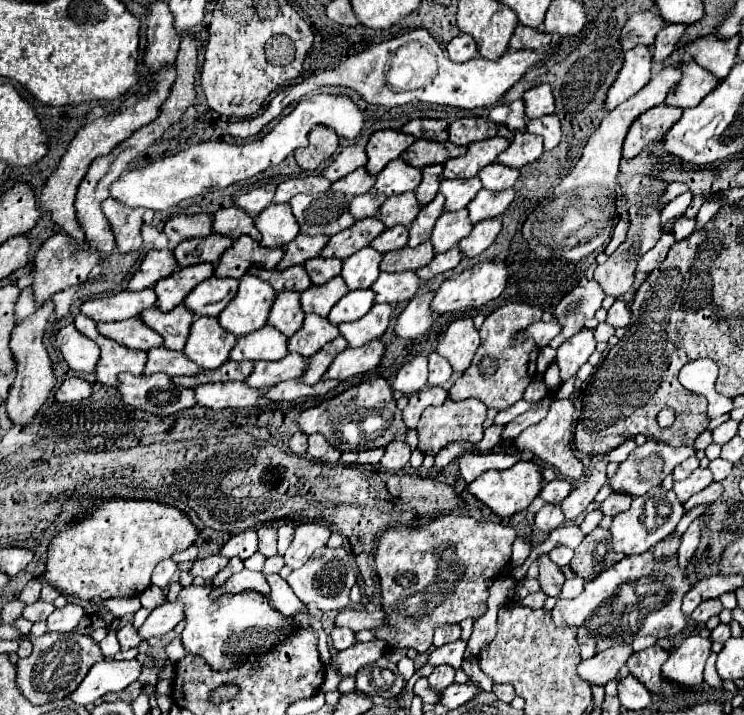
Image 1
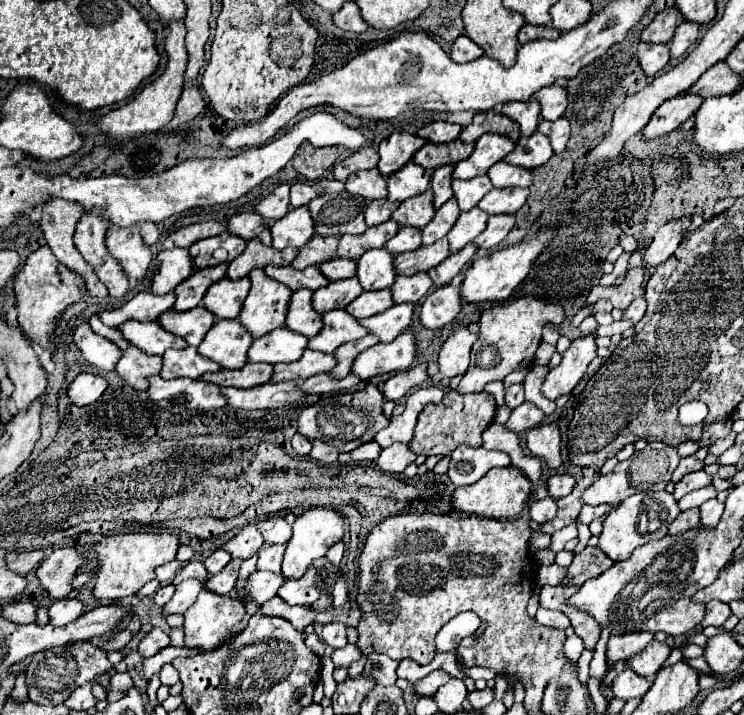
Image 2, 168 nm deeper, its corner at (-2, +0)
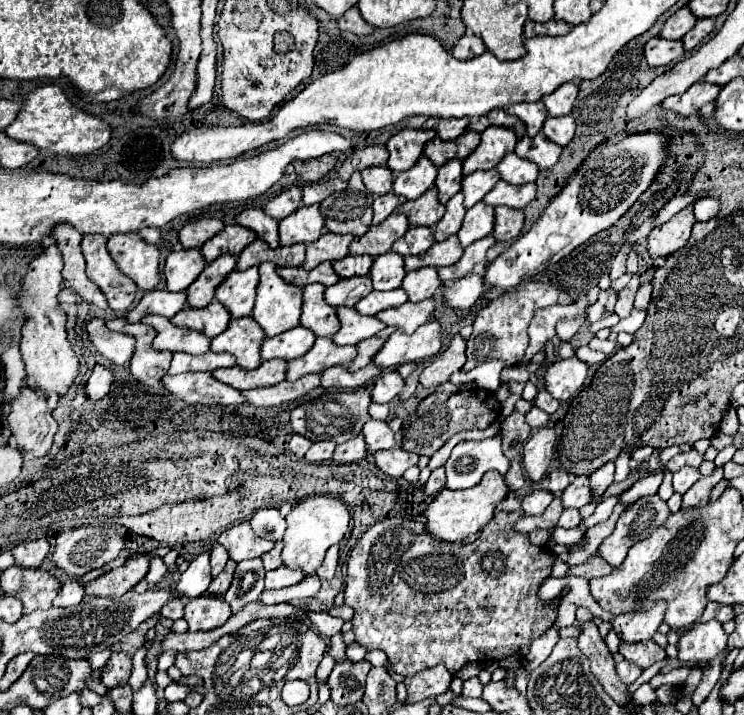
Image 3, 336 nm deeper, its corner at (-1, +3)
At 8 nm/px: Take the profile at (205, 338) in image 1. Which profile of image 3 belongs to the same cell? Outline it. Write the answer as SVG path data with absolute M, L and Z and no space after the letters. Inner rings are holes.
M233 318L229 328L215 336L211 342L213 352L229 352L237 358L241 368L253 370L261 366L261 344L265 340L265 332L261 326L251 318Z

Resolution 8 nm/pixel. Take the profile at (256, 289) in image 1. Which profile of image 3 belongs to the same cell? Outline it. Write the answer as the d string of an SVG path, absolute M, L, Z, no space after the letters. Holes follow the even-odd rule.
M265 262L259 266L259 276L261 282L257 286L257 302L253 308L253 318L255 322L265 330L267 336L277 336L281 332L287 332L295 326L299 326L299 316L301 316L301 304L303 304L303 290L299 286L287 284L279 274L277 266L273 262Z

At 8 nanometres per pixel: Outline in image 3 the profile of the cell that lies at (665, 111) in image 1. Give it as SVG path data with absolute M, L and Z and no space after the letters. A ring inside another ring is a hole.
M699 80L685 94L681 94L681 96L669 96L663 102L663 108L673 110L673 112L683 114L683 116L689 116L689 114L697 112L703 104L715 100L717 94L719 94L719 90L721 88L717 84L709 84L705 80Z

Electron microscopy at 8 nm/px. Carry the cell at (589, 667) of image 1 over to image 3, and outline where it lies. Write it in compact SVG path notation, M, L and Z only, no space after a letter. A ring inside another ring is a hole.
M657 602L651 610L635 610L635 612L629 612L629 614L615 616L613 630L625 642L649 640L657 632L659 624L663 622L665 608L667 608L665 602Z

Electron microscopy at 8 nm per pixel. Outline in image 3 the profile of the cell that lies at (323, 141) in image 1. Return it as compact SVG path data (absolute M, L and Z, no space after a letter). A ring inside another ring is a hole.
M325 154L325 158L313 158L309 162L293 162L299 180L307 184L319 182L325 174L329 174L335 168L335 164L337 164L335 154Z

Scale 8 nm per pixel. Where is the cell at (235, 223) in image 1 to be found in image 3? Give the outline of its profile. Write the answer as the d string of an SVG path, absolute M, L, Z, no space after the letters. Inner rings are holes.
M249 208L243 210L237 216L237 224L251 228L261 240L265 240L271 248L279 248L279 222L271 216L267 216L263 210L259 208Z

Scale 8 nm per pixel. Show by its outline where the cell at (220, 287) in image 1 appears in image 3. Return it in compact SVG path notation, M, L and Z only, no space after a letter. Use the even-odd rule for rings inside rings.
M257 266L249 270L233 270L217 288L215 298L233 314L233 318L249 316L255 306L255 288L259 284Z

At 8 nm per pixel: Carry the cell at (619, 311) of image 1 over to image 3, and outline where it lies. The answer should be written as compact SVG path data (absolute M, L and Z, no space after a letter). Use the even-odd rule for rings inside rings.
M641 284L637 296L635 296L635 308L641 308L641 310L647 310L649 302L651 302L651 290L653 286L651 284Z

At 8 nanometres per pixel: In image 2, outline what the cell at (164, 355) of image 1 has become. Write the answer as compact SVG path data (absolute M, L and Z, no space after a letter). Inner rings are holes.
M186 347L186 349L180 349L180 351L166 349L164 355L162 355L160 377L162 379L174 379L174 377L196 379L204 373L214 373L218 369L220 369L218 363L200 357L194 347Z

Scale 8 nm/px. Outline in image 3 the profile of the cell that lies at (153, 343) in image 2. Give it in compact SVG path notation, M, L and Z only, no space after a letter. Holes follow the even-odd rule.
M149 316L143 318L145 324L153 326L157 330L157 336L153 340L155 350L171 350L171 352L187 352L187 354L205 354L209 352L211 338L207 338L201 332L187 330L173 326L163 316Z

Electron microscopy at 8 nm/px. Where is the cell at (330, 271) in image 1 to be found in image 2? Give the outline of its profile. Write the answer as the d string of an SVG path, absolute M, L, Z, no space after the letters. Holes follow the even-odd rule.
M338 257L320 265L320 271L328 281L354 277L354 269L356 269L356 261L354 259L338 259Z

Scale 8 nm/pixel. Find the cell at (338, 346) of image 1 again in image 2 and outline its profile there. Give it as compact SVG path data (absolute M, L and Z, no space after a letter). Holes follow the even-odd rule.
M366 335L358 341L350 341L350 343L344 343L340 345L336 351L334 351L334 357L336 357L336 367L330 371L330 377L332 379L342 379L350 373L350 365L354 361L354 357L362 351L362 349L368 349L372 345L376 345L378 339L374 335Z

